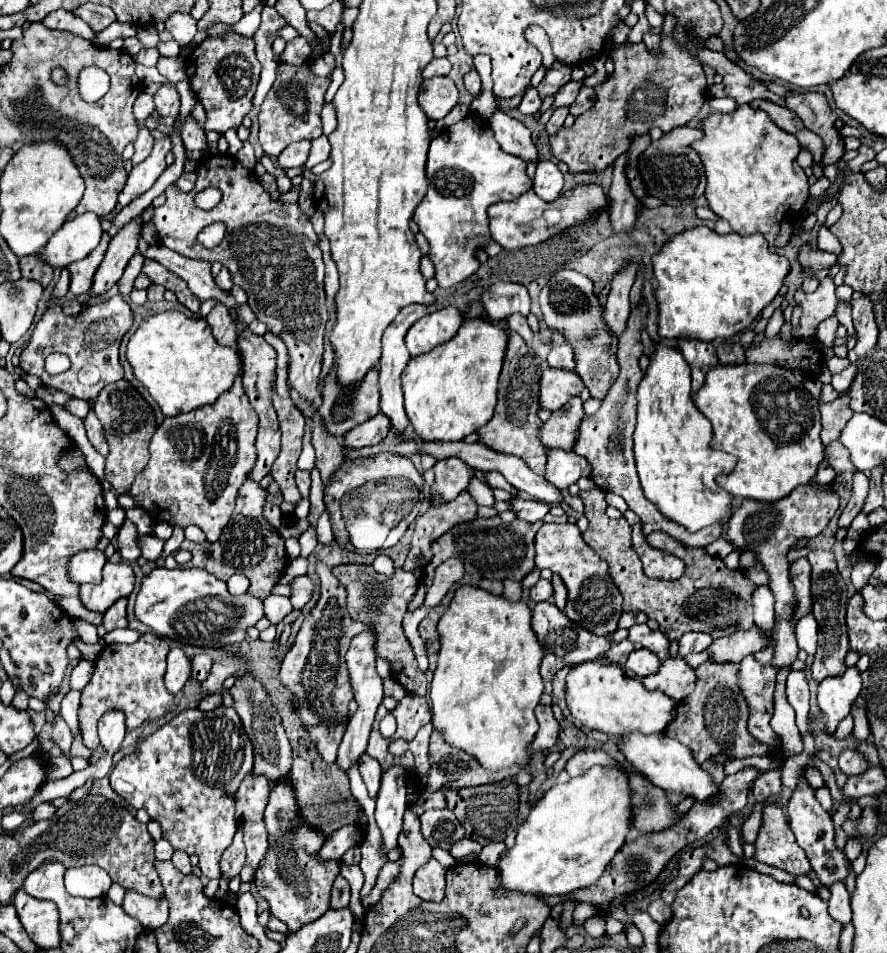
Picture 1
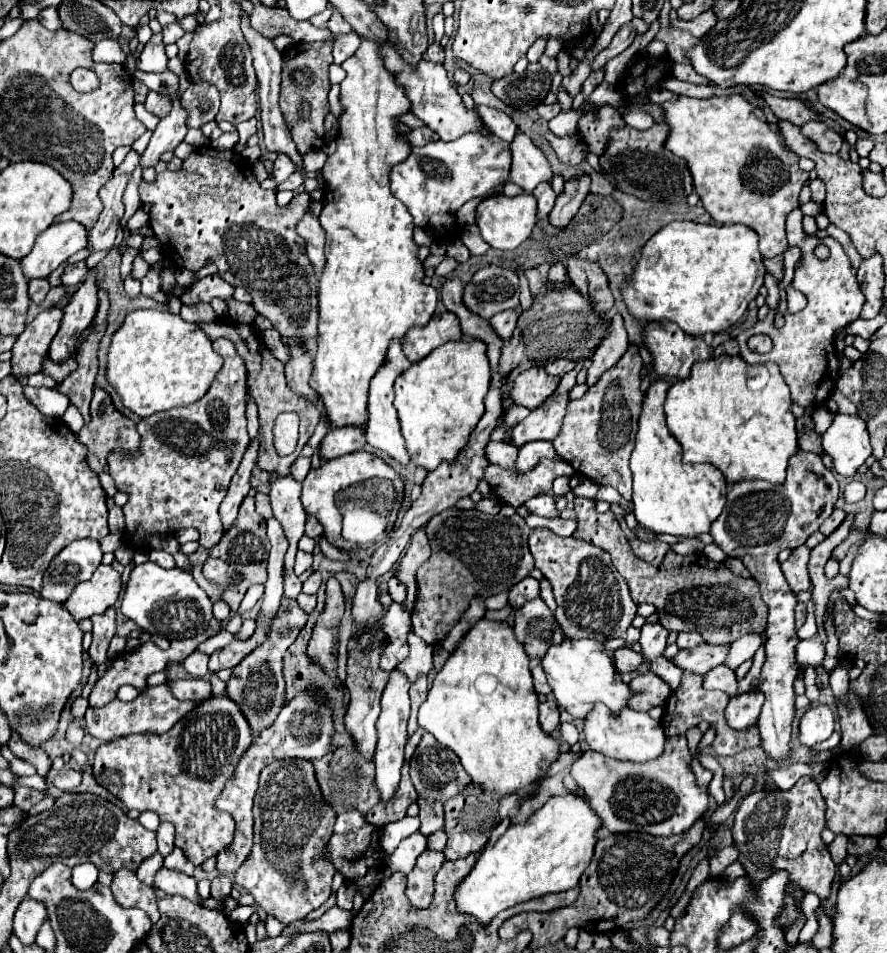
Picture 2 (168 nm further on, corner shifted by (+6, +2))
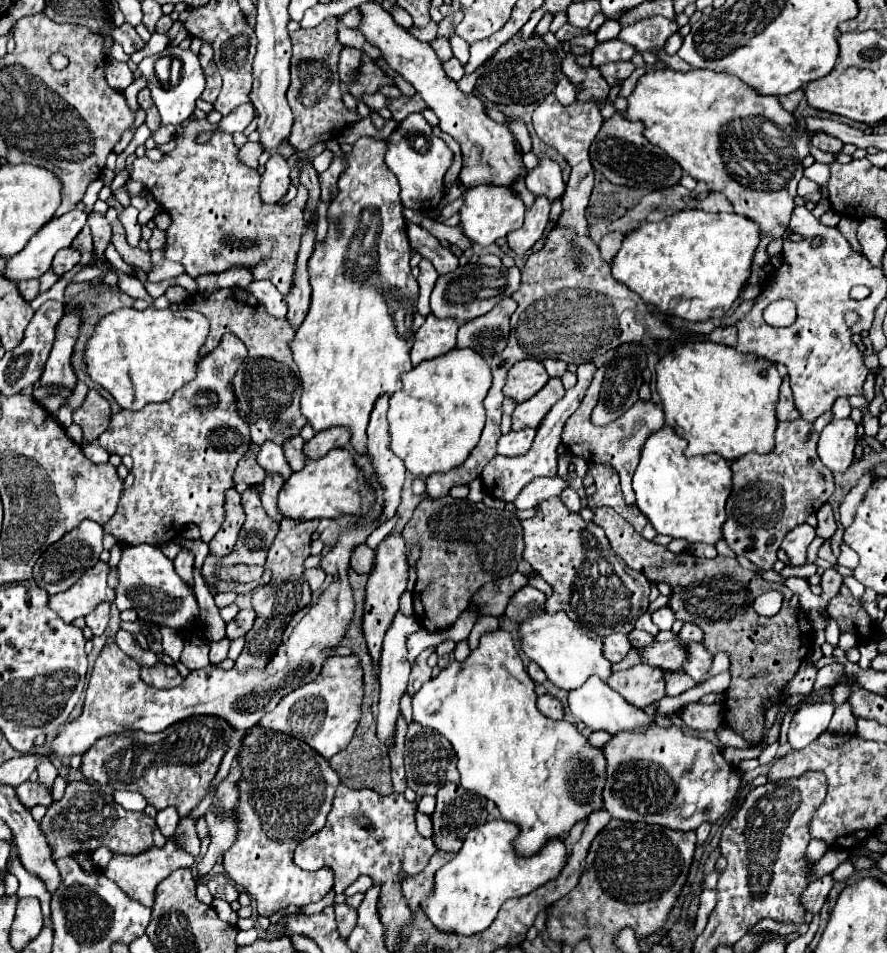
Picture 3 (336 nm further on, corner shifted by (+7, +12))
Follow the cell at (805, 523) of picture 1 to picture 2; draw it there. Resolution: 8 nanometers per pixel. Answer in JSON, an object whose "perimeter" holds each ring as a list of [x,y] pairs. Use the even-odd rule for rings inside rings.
{"perimeter":[[[798,451],[790,457],[786,469],[786,481],[782,485],[770,485],[768,481],[738,481],[730,485],[726,507],[722,515],[712,523],[710,535],[714,543],[728,555],[738,557],[758,581],[762,599],[768,605],[768,641],[766,641],[766,663],[760,675],[760,691],[766,693],[766,703],[758,717],[758,729],[762,737],[762,747],[778,761],[786,761],[790,755],[790,723],[794,719],[794,689],[792,681],[798,673],[798,663],[794,651],[798,645],[794,629],[794,607],[796,597],[782,575],[778,553],[782,549],[792,549],[818,531],[822,521],[832,513],[838,499],[838,479],[824,467],[822,459],[810,451]]]}

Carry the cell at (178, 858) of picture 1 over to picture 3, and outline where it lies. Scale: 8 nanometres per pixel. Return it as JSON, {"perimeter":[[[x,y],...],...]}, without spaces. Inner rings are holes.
{"perimeter":[[[169,839],[163,849],[151,847],[149,851],[145,851],[141,855],[113,855],[113,859],[109,861],[109,865],[105,867],[103,873],[111,881],[115,881],[131,899],[143,903],[145,907],[153,907],[157,883],[161,879],[165,879],[167,875],[171,875],[175,869],[191,867],[193,863],[195,863],[195,857],[189,855],[187,851],[183,851],[177,843],[173,843],[173,839]]]}

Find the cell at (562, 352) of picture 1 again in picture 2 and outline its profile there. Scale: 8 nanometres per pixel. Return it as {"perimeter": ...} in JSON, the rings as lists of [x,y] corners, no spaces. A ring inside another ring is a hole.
{"perimeter":[[[558,359],[558,361],[552,361],[552,363],[548,363],[546,365],[546,373],[550,373],[550,375],[554,375],[554,377],[562,377],[562,375],[566,375],[568,371],[572,371],[574,369],[574,361],[568,361],[568,359]]]}

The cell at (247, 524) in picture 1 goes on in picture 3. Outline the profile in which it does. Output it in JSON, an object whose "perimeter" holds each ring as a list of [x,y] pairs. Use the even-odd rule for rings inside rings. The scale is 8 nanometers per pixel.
{"perimeter":[[[249,487],[249,489],[241,495],[241,505],[243,505],[243,509],[245,509],[247,519],[245,519],[245,523],[243,523],[243,527],[241,527],[241,531],[239,531],[239,537],[237,537],[237,543],[235,543],[233,551],[231,551],[229,555],[225,555],[225,557],[207,555],[207,557],[205,557],[205,563],[201,565],[201,575],[203,575],[205,583],[209,583],[217,593],[221,593],[221,591],[233,591],[233,593],[237,593],[237,595],[247,595],[247,593],[253,593],[255,589],[263,587],[263,585],[269,583],[269,579],[271,579],[271,571],[269,571],[269,569],[265,569],[265,573],[263,573],[263,577],[261,577],[259,581],[251,581],[251,583],[223,583],[223,581],[219,581],[217,577],[213,577],[213,569],[215,569],[217,565],[233,565],[233,563],[265,565],[267,551],[269,551],[269,547],[271,547],[271,543],[273,543],[277,531],[279,531],[279,525],[275,525],[269,517],[265,517],[265,511],[263,511],[263,507],[261,507],[259,493],[257,493],[255,487]]]}

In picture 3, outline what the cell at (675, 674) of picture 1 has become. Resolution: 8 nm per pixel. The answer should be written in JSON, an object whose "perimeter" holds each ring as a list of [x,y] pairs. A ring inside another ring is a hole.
{"perimeter":[[[635,665],[627,671],[617,671],[609,677],[609,687],[621,693],[635,707],[647,707],[665,695],[661,669],[651,665]]]}

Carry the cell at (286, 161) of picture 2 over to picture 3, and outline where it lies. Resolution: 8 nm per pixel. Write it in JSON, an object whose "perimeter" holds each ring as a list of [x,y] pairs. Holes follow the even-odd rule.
{"perimeter":[[[273,153],[265,165],[265,173],[261,177],[261,199],[265,203],[279,203],[279,199],[287,193],[289,187],[289,163],[281,153]]]}

